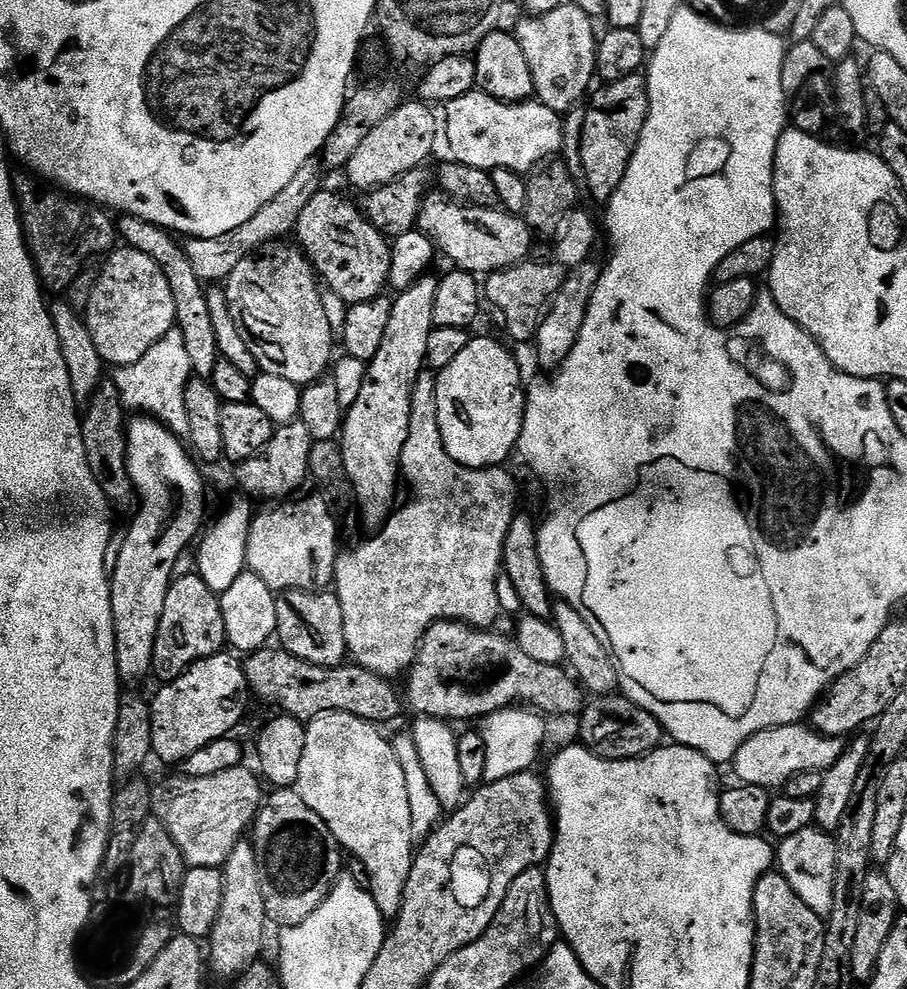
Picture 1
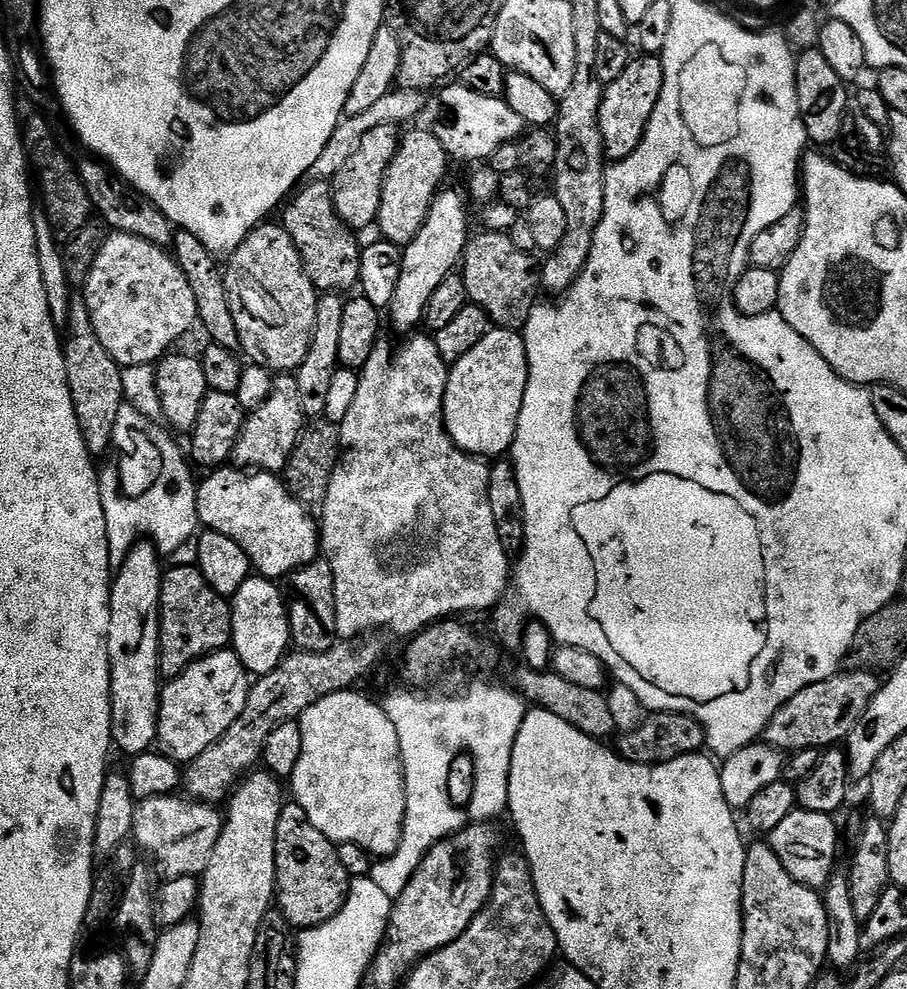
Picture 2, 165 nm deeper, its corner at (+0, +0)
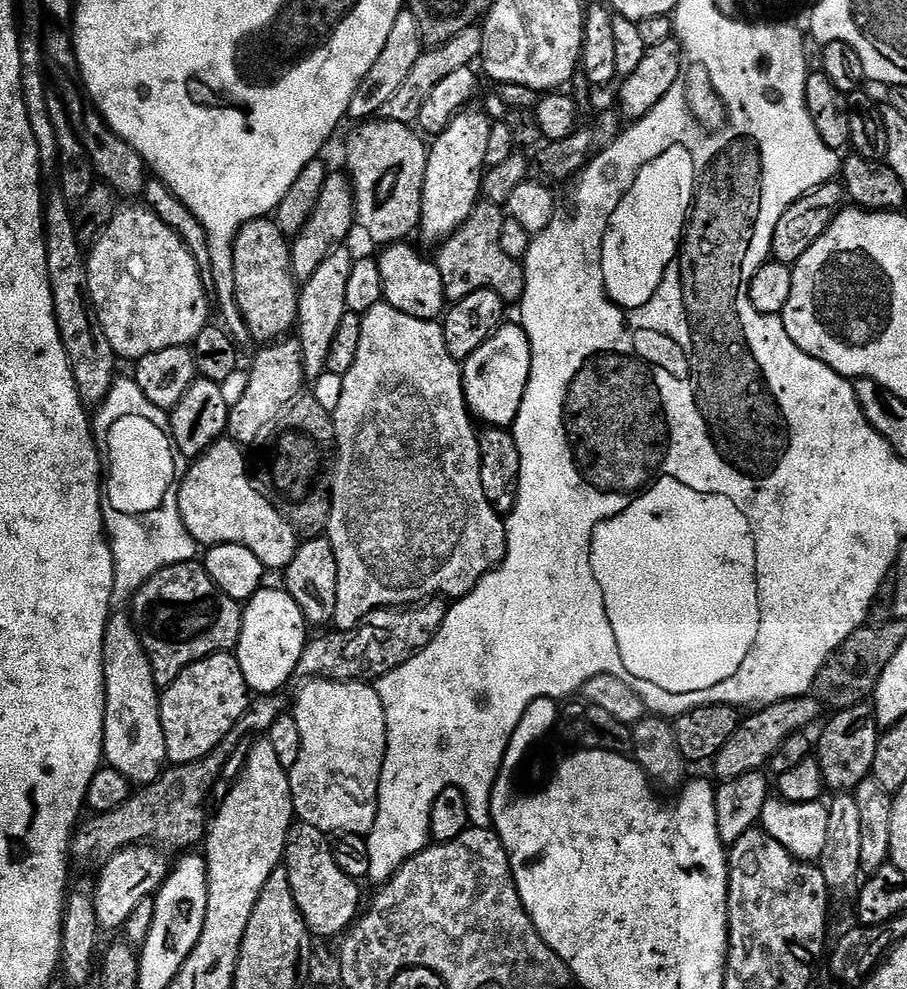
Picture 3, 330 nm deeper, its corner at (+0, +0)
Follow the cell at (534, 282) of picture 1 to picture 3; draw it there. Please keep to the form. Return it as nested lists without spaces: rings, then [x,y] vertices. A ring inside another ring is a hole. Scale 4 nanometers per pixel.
[[[481,202],[464,225],[439,245],[440,253],[434,256],[434,263],[442,274],[444,294],[449,301],[466,298],[466,294],[474,294],[474,290],[494,290],[505,302],[518,302],[524,297],[524,265],[502,250],[500,239],[505,218],[501,205]]]

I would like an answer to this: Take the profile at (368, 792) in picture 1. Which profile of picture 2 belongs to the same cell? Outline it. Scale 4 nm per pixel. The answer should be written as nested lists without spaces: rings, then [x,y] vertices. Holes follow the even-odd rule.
[[[349,690],[338,694],[330,694],[318,702],[314,702],[314,706],[310,706],[310,710],[306,710],[300,715],[298,723],[302,730],[302,758],[298,758],[298,766],[294,766],[294,774],[290,778],[292,792],[296,795],[293,796],[295,803],[300,804],[302,810],[306,810],[306,818],[310,818],[310,822],[314,826],[318,826],[318,830],[322,830],[322,834],[326,834],[326,838],[330,838],[337,845],[354,843],[364,848],[373,857],[387,858],[393,856],[398,850],[400,839],[404,833],[404,815],[406,814],[404,767],[400,761],[398,730],[394,730],[394,722],[390,722],[390,718],[377,701],[375,704],[370,697],[363,696],[360,690]]]

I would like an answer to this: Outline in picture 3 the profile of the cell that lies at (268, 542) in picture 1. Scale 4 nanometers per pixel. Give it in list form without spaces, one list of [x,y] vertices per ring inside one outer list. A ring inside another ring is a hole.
[[[221,438],[216,441],[214,447],[207,448],[203,456],[189,463],[192,465],[189,466],[185,476],[183,473],[176,493],[176,504],[180,508],[182,522],[188,533],[196,539],[197,545],[237,544],[246,546],[246,550],[250,550],[250,554],[254,554],[254,558],[258,558],[258,562],[262,562],[266,570],[286,569],[296,553],[298,533],[289,524],[288,519],[276,509],[271,499],[259,487],[256,489],[252,485],[252,480],[248,477],[248,464],[240,452],[243,452],[241,445],[235,444],[233,440]]]

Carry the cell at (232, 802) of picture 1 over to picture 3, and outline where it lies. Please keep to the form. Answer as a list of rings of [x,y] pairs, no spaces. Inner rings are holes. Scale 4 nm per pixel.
[[[133,846],[116,852],[113,856],[103,861],[100,876],[95,877],[96,897],[96,918],[101,929],[116,928],[123,929],[126,918],[142,898],[152,896],[159,892],[170,871],[170,860],[163,856],[161,849],[156,846]]]

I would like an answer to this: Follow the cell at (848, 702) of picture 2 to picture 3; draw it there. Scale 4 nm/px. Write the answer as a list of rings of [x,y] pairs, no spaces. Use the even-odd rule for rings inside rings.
[[[807,695],[799,696],[796,700],[765,704],[759,710],[745,715],[738,730],[730,734],[726,746],[722,746],[722,750],[718,750],[718,754],[714,757],[717,781],[733,780],[742,774],[761,771],[774,754],[774,750],[778,750],[778,746],[782,746],[782,742],[788,736],[793,736],[801,730],[808,730],[808,727],[819,718],[820,711],[822,711],[820,701]]]

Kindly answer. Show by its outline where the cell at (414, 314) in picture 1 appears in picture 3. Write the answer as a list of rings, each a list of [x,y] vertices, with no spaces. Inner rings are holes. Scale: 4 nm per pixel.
[[[465,106],[453,116],[452,121],[438,134],[428,149],[426,178],[422,190],[419,235],[428,240],[443,242],[455,234],[470,218],[482,200],[486,149],[490,147],[490,130],[493,121],[477,106]]]

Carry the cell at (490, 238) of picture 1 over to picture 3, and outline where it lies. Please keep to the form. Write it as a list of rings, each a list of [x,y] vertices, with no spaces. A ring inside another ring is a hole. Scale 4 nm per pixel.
[[[373,118],[357,128],[344,152],[356,195],[356,223],[374,243],[396,244],[419,229],[429,145],[415,127],[402,122]]]

